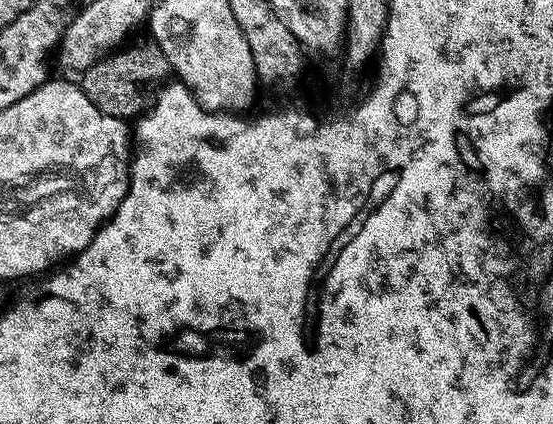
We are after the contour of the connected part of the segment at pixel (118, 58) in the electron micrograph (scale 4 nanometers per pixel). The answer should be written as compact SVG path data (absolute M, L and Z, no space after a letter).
M151 39L126 48L99 58L98 62L81 74L80 84L86 97L90 98L90 103L100 113L130 121L147 108L145 87L156 85L162 80L165 82L173 70L161 47Z

